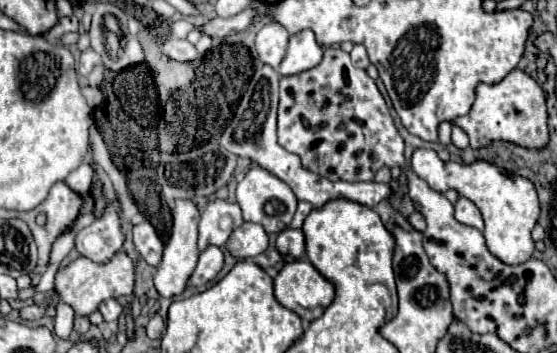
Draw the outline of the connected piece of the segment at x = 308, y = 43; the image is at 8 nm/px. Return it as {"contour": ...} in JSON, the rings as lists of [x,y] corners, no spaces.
{"contour":[[[299,31],[299,35],[289,37],[289,47],[281,63],[281,75],[297,75],[301,71],[313,69],[321,63],[323,47],[315,41],[313,31]]]}

